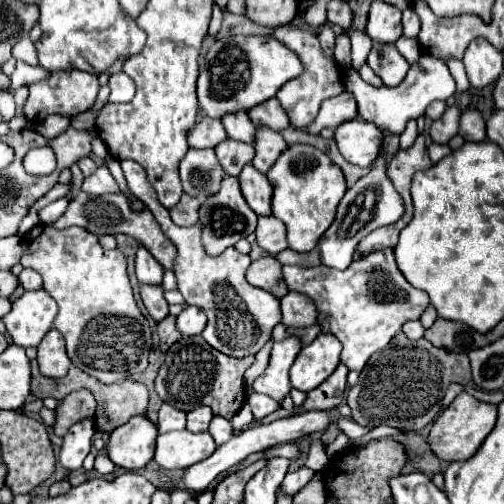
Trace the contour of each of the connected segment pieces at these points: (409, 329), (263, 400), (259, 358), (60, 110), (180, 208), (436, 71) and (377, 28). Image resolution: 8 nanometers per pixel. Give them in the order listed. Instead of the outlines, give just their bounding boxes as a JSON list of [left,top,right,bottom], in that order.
[[403,321,423,341],[247,393,277,421],[245,339,273,395],[25,71,99,121],[169,193,201,227],[345,55,455,133],[367,1,403,43]]

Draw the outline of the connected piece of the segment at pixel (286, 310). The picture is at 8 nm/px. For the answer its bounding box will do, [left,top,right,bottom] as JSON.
[281,293,317,327]

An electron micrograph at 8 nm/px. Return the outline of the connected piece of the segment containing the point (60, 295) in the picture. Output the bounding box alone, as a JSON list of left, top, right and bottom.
[21,223,151,385]

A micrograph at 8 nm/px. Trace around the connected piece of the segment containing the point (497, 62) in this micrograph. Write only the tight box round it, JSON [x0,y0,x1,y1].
[463,39,503,89]

